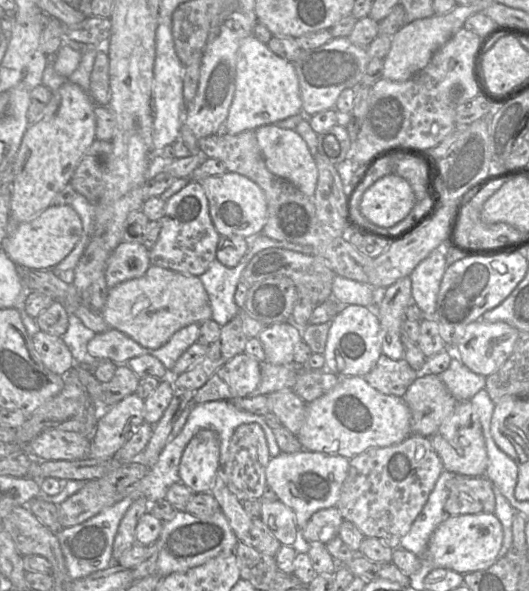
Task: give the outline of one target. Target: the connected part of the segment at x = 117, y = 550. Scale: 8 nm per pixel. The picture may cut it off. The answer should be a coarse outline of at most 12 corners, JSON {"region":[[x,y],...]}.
{"region":[[144,497],[124,514],[113,542],[112,563],[137,543],[135,530],[147,513]]}

